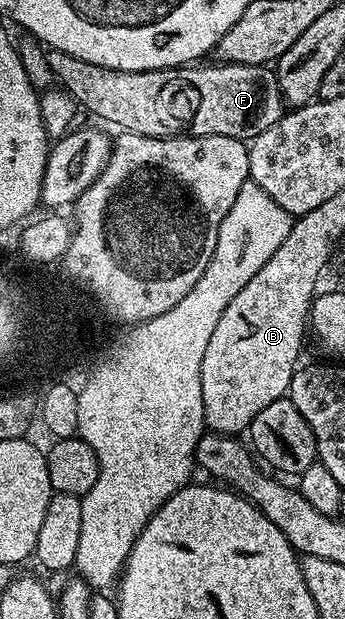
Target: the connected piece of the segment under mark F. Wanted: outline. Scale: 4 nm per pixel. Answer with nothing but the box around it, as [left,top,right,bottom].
[48,51,283,141]

